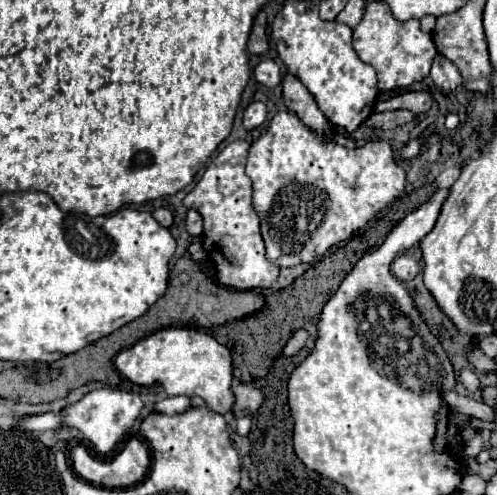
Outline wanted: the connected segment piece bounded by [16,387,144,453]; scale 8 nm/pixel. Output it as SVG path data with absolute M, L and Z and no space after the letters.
M98 389L88 393L86 397L82 397L76 405L62 409L60 413L42 413L42 415L32 415L32 417L24 417L18 419L16 429L20 431L46 431L46 429L58 429L60 425L70 425L82 431L82 435L92 441L94 449L98 453L108 453L116 441L134 425L136 417L140 415L140 409L144 407L142 399L134 393L122 391L122 389Z

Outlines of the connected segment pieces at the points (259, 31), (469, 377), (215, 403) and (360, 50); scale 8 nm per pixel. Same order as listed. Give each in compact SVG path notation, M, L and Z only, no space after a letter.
M260 11L258 17L254 19L254 27L248 39L248 51L258 57L268 55L268 37L266 37L266 15Z
M463 368L459 371L459 382L471 392L475 392L480 388L480 382L476 373L470 368Z
M172 327L172 329L156 331L156 333L140 339L130 349L122 349L116 355L114 365L132 383L154 385L158 381L168 397L176 397L176 395L192 397L192 395L198 395L216 413L228 413L232 403L234 403L234 395L230 391L230 383L232 383L232 357L230 357L230 351L224 345L220 345L214 337L202 333L200 329L176 329L176 327Z
M372 1L358 27L354 29L354 49L360 61L372 65L378 75L380 91L392 91L408 87L416 81L424 81L430 73L430 65L436 57L432 35L422 33L418 19L396 21L384 1Z

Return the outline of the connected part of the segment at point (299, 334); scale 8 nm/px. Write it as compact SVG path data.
M304 329L296 331L296 333L290 337L290 341L286 343L286 347L284 347L284 355L286 355L286 357L292 357L292 355L296 355L296 353L298 353L298 351L304 347L306 339L308 339L308 333L306 333Z

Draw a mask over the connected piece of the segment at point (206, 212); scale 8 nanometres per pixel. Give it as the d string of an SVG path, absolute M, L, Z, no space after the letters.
M244 139L228 143L208 165L198 185L184 197L188 209L196 209L204 219L204 247L216 257L216 279L232 289L270 289L280 267L266 259L260 235L260 217L252 203L252 181L244 173L250 145Z

